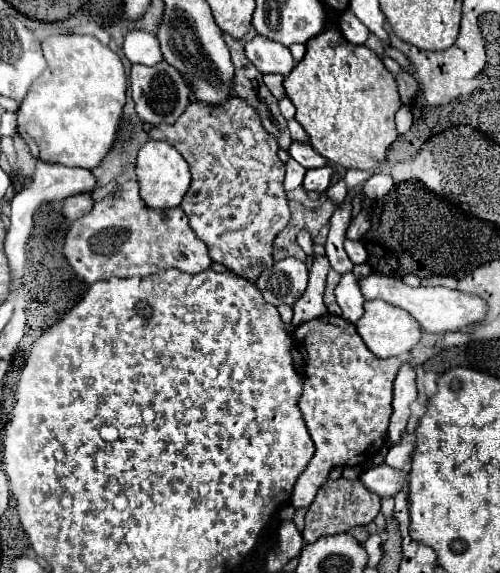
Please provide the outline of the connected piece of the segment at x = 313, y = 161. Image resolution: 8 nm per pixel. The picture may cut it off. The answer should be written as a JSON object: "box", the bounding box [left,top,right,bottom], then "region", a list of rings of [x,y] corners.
{"box":[289,141,325,169],"region":[[[293,141],[291,149],[289,149],[289,155],[299,163],[303,165],[305,169],[315,169],[315,167],[323,167],[325,165],[325,159],[321,155],[317,155],[317,151],[307,145],[307,143],[297,143]]]}

